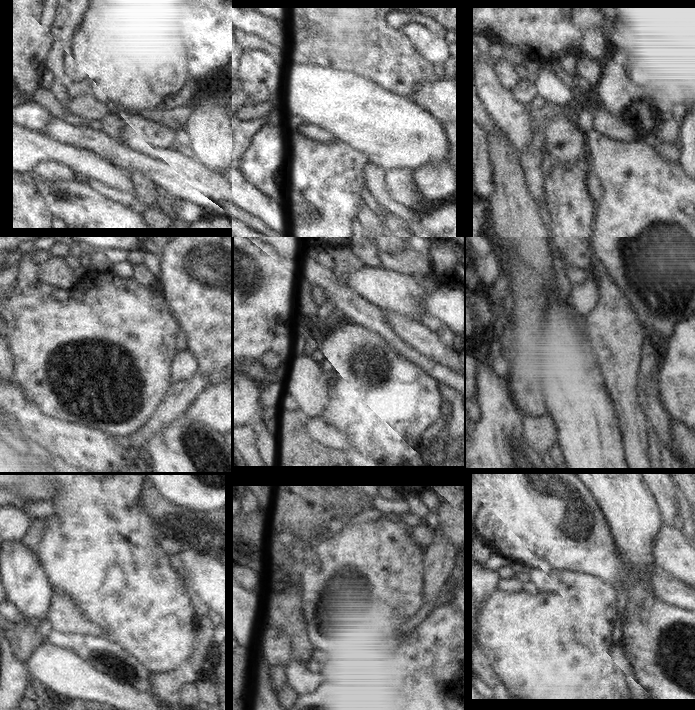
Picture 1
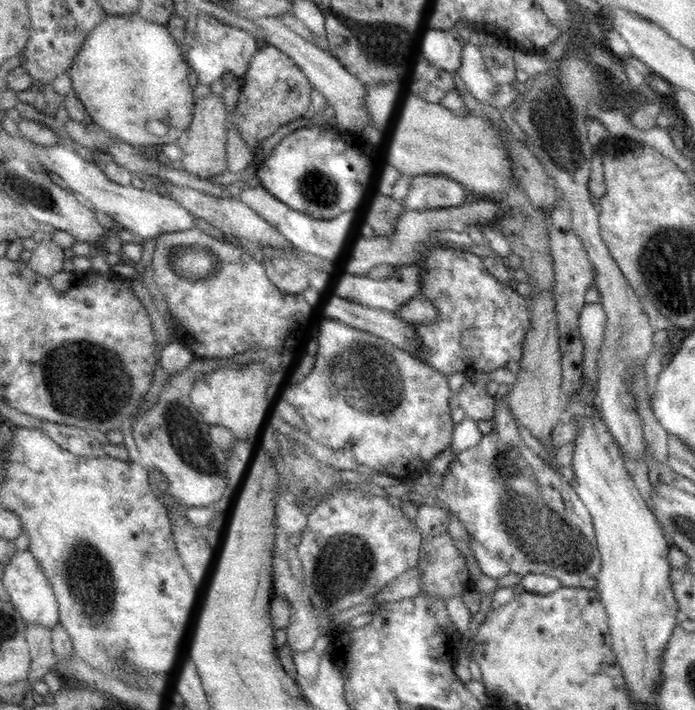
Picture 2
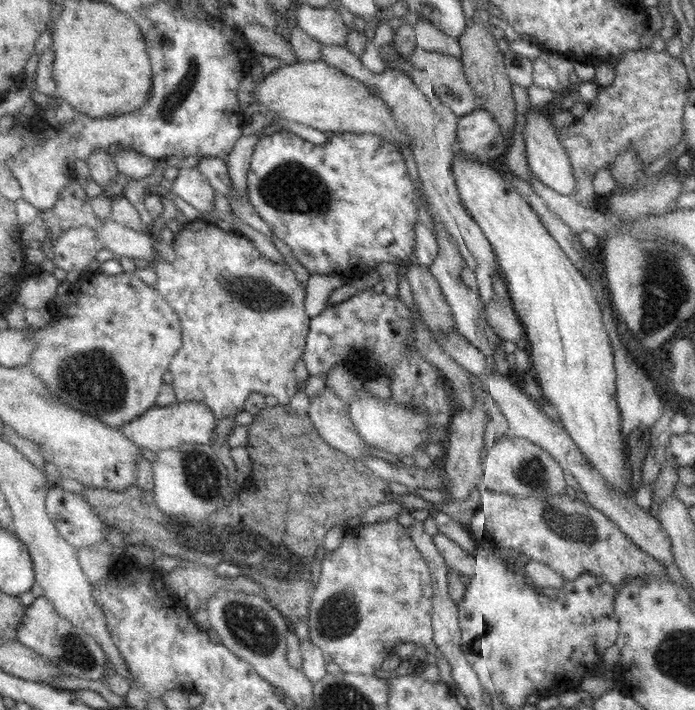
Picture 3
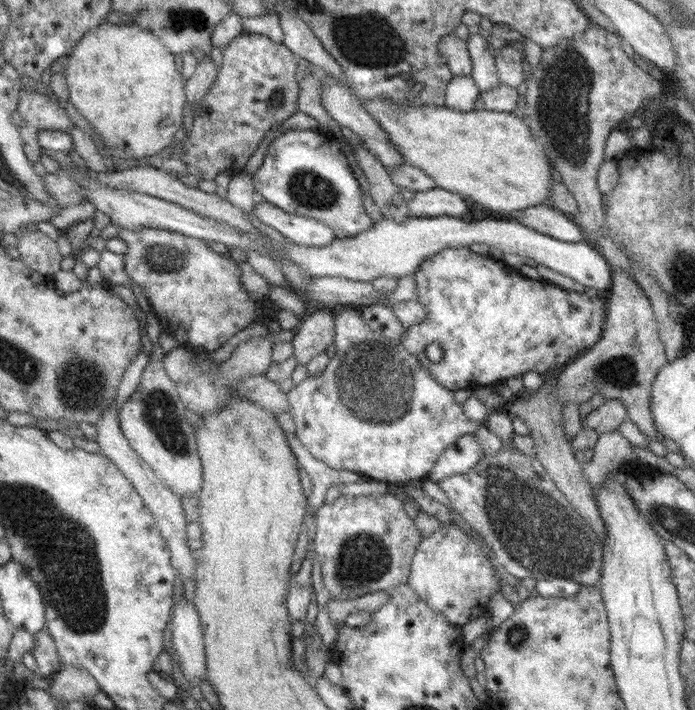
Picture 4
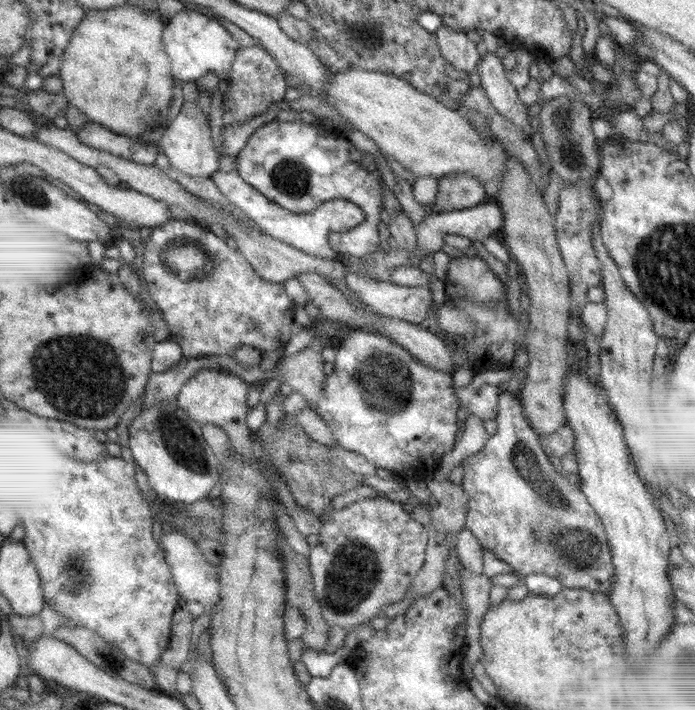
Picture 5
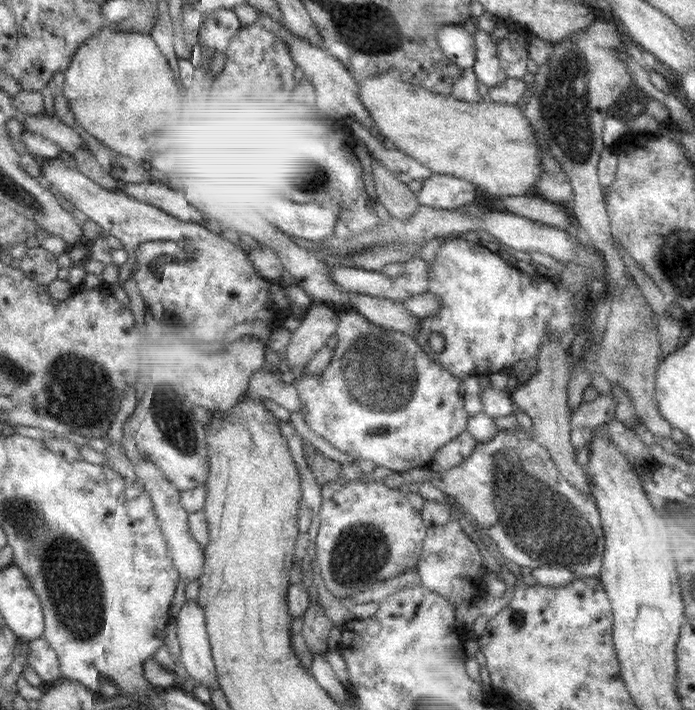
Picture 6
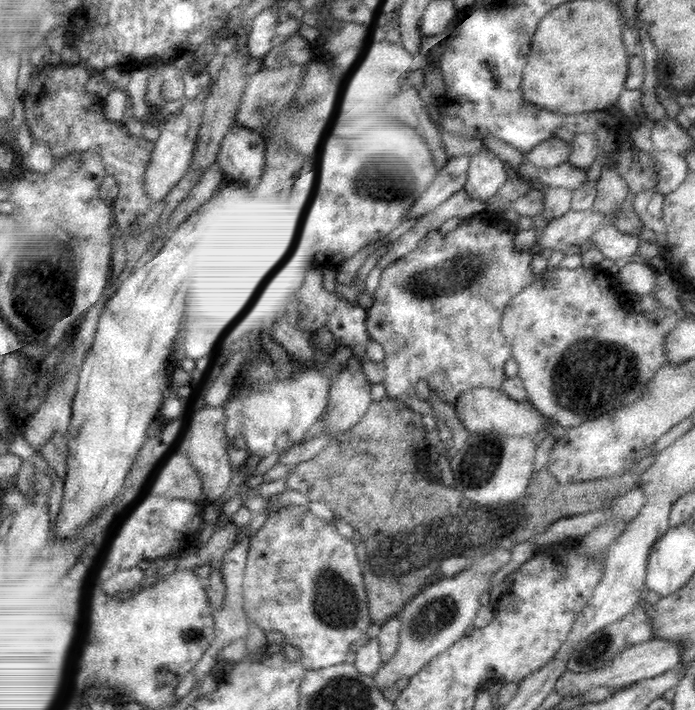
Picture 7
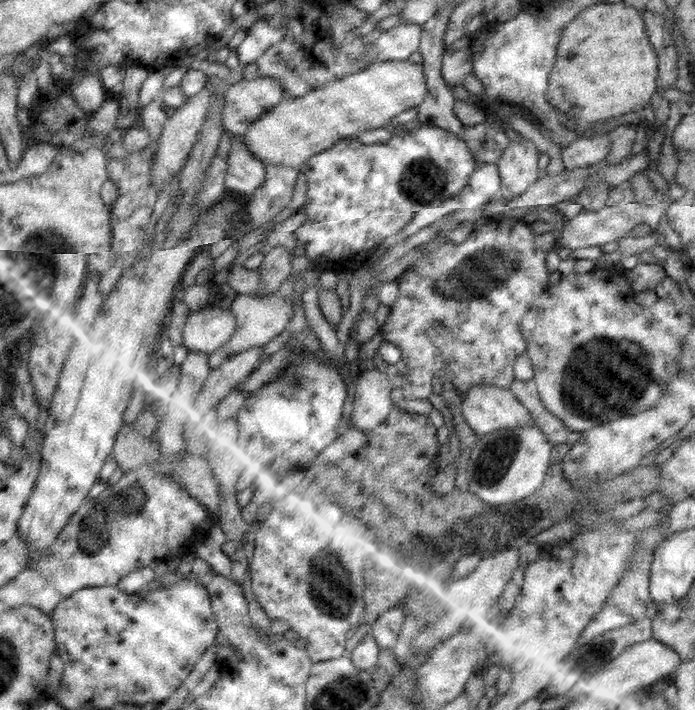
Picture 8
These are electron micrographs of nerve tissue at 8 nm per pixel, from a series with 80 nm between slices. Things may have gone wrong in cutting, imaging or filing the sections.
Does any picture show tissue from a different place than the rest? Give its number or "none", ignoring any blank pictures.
none

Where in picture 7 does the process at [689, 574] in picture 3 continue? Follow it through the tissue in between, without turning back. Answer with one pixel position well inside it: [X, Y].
[32, 526]

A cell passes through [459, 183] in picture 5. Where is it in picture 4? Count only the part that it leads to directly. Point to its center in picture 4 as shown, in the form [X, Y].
[438, 202]

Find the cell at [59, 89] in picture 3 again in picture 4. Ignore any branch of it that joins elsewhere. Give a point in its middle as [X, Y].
[120, 78]

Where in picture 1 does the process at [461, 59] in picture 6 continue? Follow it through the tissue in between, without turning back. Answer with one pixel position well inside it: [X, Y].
[433, 47]

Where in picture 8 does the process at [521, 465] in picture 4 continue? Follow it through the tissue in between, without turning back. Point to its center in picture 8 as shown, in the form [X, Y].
[147, 518]

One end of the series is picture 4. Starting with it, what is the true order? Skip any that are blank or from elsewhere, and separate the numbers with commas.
4, 6, 2, 5, 1, 8, 7, 3

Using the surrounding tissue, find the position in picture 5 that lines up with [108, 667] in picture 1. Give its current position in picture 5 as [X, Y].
[97, 657]

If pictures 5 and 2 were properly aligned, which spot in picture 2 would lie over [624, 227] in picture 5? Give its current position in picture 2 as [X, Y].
[619, 225]

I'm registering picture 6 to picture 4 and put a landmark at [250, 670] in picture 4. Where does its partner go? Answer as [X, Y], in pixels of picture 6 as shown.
[251, 660]

